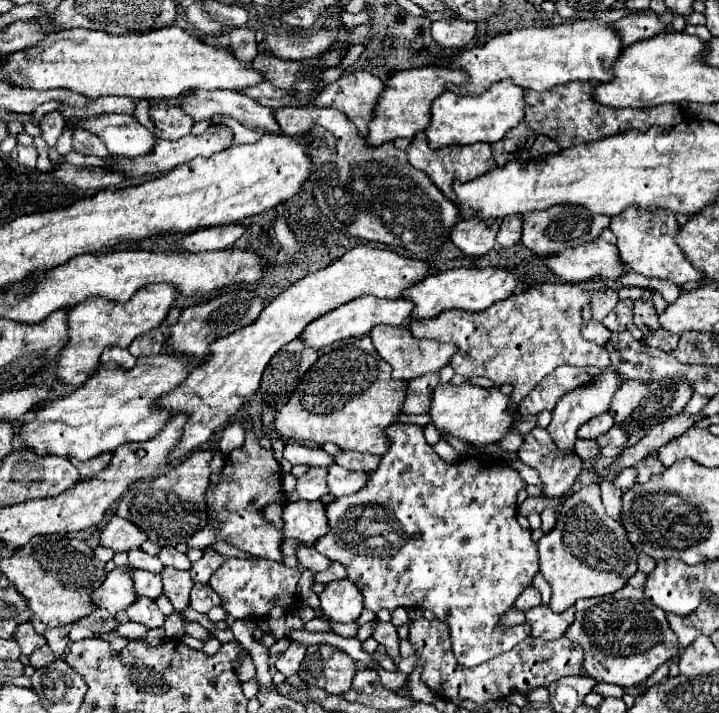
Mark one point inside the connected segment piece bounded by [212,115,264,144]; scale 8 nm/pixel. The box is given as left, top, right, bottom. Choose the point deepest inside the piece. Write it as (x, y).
(242, 133)

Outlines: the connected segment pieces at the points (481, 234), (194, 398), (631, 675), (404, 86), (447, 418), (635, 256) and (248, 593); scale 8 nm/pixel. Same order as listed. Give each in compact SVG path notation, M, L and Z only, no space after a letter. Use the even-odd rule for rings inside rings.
M460 220L454 224L450 240L468 256L482 256L496 246L500 222L476 222L476 220Z
M356 246L328 268L294 282L262 310L256 322L216 340L210 346L208 362L192 370L192 374L176 390L160 398L160 404L164 404L166 410L172 410L174 414L188 414L188 422L184 426L182 440L176 446L174 458L184 458L186 452L192 452L200 444L208 442L212 432L226 424L228 418L234 416L240 406L244 406L254 396L260 386L262 372L276 350L298 338L312 320L364 294L378 298L402 298L402 292L424 280L428 272L430 264L424 260L404 258L392 250Z
M626 584L614 594L578 600L574 606L576 620L568 626L564 636L582 646L584 676L618 686L636 686L652 676L660 664L680 652L678 640L666 622L664 610L652 606L652 602L644 598L642 588L632 588Z
M420 66L420 68L410 68L404 72L396 72L392 78L384 82L384 92L378 100L378 106L374 110L374 118L368 124L368 144L384 144L392 142L396 138L412 138L416 132L422 132L430 126L430 106L434 98L438 98L444 92L444 84L464 84L468 82L470 76L464 70L456 70L450 66Z
M462 382L458 386L440 384L434 388L430 396L428 416L442 438L454 436L476 448L486 448L488 444L498 442L506 434L508 426L512 424L512 414L506 412L508 404L510 404L508 396L504 396L498 388L486 390L480 386L472 386L470 382Z
M628 208L612 216L608 228L618 238L616 246L620 250L620 258L630 270L652 278L672 280L678 286L684 286L686 282L694 282L702 278L698 270L682 254L680 246L674 242L674 236L678 230L678 222L674 214L640 214L636 208Z
M228 558L216 574L210 578L212 590L222 598L224 610L234 618L264 618L272 608L272 600L278 598L284 610L292 610L296 606L296 584L300 578L298 568L286 568L280 562L272 560L236 560Z

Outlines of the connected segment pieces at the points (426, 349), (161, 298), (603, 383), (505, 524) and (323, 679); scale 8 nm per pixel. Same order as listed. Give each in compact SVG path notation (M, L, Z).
M378 324L372 328L370 338L372 338L372 344L374 344L376 352L380 354L380 358L384 358L392 366L392 378L394 380L408 380L408 378L424 376L428 372L436 372L442 366L446 366L448 358L452 358L452 354L456 352L456 346L452 346L452 344L440 344L436 340L414 338L410 334L410 330L404 326L396 328L396 326Z
M150 284L142 290L138 290L128 302L110 302L106 298L88 298L80 304L76 304L68 312L68 326L70 326L70 342L60 354L60 360L56 364L56 374L62 378L62 382L70 386L82 386L98 368L98 358L102 350L110 344L128 348L130 342L144 332L158 328L166 314L172 308L176 296L176 288L170 284Z
M614 366L602 368L602 372L598 376L592 378L592 382L564 394L564 398L558 400L556 408L552 410L552 422L548 424L548 432L552 434L554 442L560 446L560 450L564 452L574 452L574 442L576 442L576 430L588 422L590 418L596 418L600 414L604 414L610 406L612 396L616 394L616 390L622 386L622 376L618 374L618 370Z
M392 424L386 428L386 436L390 442L388 452L380 458L380 464L376 470L368 472L368 482L364 488L360 488L356 494L352 496L342 496L332 500L330 504L326 504L326 518L328 518L328 532L324 536L320 536L314 542L314 548L324 554L330 560L336 560L340 564L346 566L348 572L348 580L354 582L354 586L358 586L358 590L364 596L364 608L372 610L372 612L380 612L382 608L394 610L398 606L404 608L428 608L432 610L438 620L448 622L450 628L450 640L452 640L452 650L454 656L458 658L460 664L464 666L478 666L502 652L512 650L518 642L522 642L528 636L528 626L514 626L514 628L500 628L498 626L498 618L500 614L504 614L508 608L512 608L514 600L518 598L520 590L524 586L528 586L534 578L534 574L538 572L538 550L536 550L536 542L530 536L530 530L520 528L520 524L516 522L516 494L526 486L526 482L520 478L520 474L516 470L512 470L510 466L504 466L500 462L496 462L494 458L488 456L474 456L474 458L464 458L456 464L448 464L444 462L434 450L432 446L428 446L428 442L424 436L424 428L416 426L416 424Z
M312 644L306 650L298 676L328 694L342 694L350 688L356 674L356 662L340 648L330 644Z

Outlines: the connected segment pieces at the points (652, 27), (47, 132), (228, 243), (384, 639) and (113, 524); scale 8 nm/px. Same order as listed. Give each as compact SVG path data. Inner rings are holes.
M640 10L636 14L628 14L624 18L620 18L614 24L616 30L620 30L624 44L630 46L638 40L646 40L646 38L654 38L662 32L666 32L666 22L654 12L654 10Z
M48 112L40 122L40 130L42 130L40 136L46 140L48 146L54 146L64 128L66 128L66 120L60 116L60 112Z
M232 224L232 226L216 226L216 228L204 228L196 230L180 240L180 246L188 252L210 252L210 250L228 250L234 248L236 240L242 238L246 232L244 224Z
M374 620L374 632L372 632L374 640L378 644L384 644L388 650L388 656L392 660L398 660L398 634L392 622L382 622L382 620Z
M112 516L106 528L100 532L100 546L108 546L114 552L128 552L130 548L140 548L144 542L144 532L132 522L124 522L124 518Z

